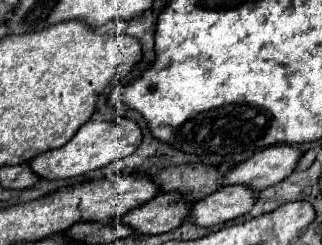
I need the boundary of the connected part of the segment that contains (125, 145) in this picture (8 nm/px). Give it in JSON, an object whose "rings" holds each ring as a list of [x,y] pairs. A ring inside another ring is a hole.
{"rings":[[[132,118],[114,120],[114,122],[90,120],[74,134],[74,138],[68,144],[36,156],[30,162],[30,166],[34,172],[38,172],[38,176],[48,178],[48,180],[72,178],[72,176],[80,176],[80,174],[86,174],[90,170],[102,168],[102,166],[106,166],[118,158],[130,156],[140,144],[142,144],[142,130]]]}

